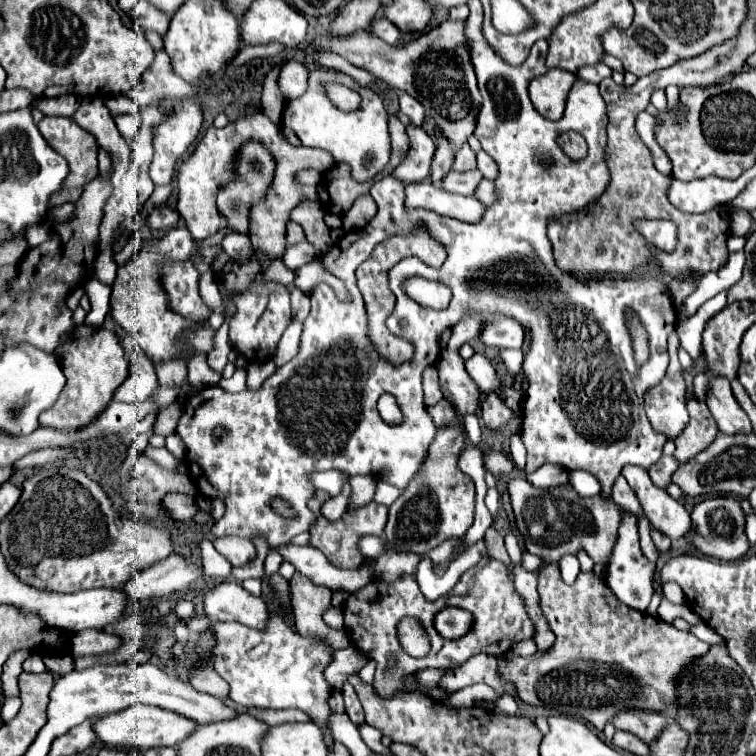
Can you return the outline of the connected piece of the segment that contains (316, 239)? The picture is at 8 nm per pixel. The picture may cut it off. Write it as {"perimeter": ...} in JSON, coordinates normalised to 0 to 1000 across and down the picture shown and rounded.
{"perimeter":[[[398,267],[388,280],[385,280],[385,291],[398,296],[398,302],[403,304],[403,315],[417,325],[419,339],[427,339],[438,331],[440,325],[440,315],[438,315],[438,304],[435,299],[427,294],[430,278],[425,270],[419,267]]]}

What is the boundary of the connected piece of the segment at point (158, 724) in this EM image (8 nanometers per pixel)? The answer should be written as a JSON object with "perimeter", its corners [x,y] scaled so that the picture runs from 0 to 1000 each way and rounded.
{"perimeter":[[[176,931],[160,942],[134,947],[123,963],[126,963],[128,976],[144,989],[165,987],[165,989],[194,992],[194,989],[208,989],[208,987],[231,987],[239,979],[245,979],[250,971],[255,971],[263,963],[263,958],[253,950],[245,950],[234,942],[226,942],[226,939],[218,939],[210,934]]]}

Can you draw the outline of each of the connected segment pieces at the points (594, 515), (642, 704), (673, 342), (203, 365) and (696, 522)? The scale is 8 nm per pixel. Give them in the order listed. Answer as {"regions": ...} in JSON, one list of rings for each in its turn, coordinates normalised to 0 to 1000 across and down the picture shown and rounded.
{"regions":[[[[692,630],[673,638],[673,653],[684,685],[684,698],[694,712],[697,730],[710,733],[726,743],[737,743],[747,733],[763,733],[766,728],[774,728],[790,746],[803,746],[824,685],[824,672],[811,661],[800,661],[795,656],[769,659],[755,646],[755,640],[747,640],[729,646],[729,675],[694,675],[702,659],[718,659],[724,653],[716,646],[702,643]]],[[[721,749],[718,754],[713,754],[713,786],[718,812],[737,841],[734,852],[726,862],[716,862],[700,870],[689,870],[681,865],[668,865],[665,870],[660,870],[663,899],[676,899],[684,907],[687,923],[694,931],[731,937],[742,947],[774,952],[784,958],[792,968],[798,968],[800,958],[806,958],[821,939],[864,939],[893,950],[898,937],[898,897],[906,892],[909,881],[919,870],[935,865],[938,852],[927,849],[914,836],[896,833],[874,817],[864,817],[856,810],[827,802],[784,757],[769,757],[761,772],[753,775],[742,767],[737,749]]],[[[890,439],[884,446],[884,468],[888,474],[882,495],[874,500],[872,511],[861,511],[853,521],[853,542],[858,550],[858,558],[866,563],[866,569],[882,574],[885,579],[898,577],[903,566],[911,558],[911,548],[906,542],[906,500],[903,487],[898,481],[898,444]]],[[[261,468],[255,471],[250,479],[247,479],[247,487],[250,487],[250,508],[258,511],[258,513],[271,513],[271,511],[284,511],[292,497],[276,487],[274,481],[274,474],[271,468]]],[[[951,656],[940,661],[930,661],[922,667],[914,677],[917,701],[911,706],[911,714],[935,735],[943,735],[948,741],[975,741],[991,728],[991,714],[985,706],[985,677],[980,675],[980,667],[970,656]]]]}

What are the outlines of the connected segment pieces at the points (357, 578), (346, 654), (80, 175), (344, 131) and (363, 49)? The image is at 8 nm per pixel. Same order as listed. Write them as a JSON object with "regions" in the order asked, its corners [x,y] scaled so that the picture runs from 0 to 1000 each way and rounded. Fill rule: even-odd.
{"regions":[[[[377,722],[369,725],[369,730],[377,735],[380,743],[385,743],[396,759],[406,762],[414,772],[433,775],[438,780],[459,780],[459,783],[472,783],[483,778],[496,762],[491,754],[491,743],[478,746],[470,754],[451,754],[440,749],[433,735],[417,725],[417,722]]],[[[467,854],[456,860],[443,860],[440,873],[427,886],[427,894],[440,913],[451,913],[454,902],[459,902],[464,892],[472,892],[483,881],[483,876],[485,876],[485,868]]],[[[60,153],[52,161],[52,172],[54,172],[57,183],[65,188],[65,193],[70,198],[75,198],[78,204],[83,204],[83,209],[89,209],[91,225],[94,225],[89,241],[83,243],[81,257],[73,259],[70,270],[78,272],[83,267],[102,267],[104,257],[110,254],[110,246],[115,241],[120,241],[131,230],[131,225],[128,225],[128,185],[126,185],[126,180],[118,177],[115,172],[110,172],[97,156],[89,156],[89,153]]],[[[419,90],[409,98],[406,122],[390,132],[377,135],[377,140],[374,140],[372,177],[388,193],[411,193],[411,196],[438,198],[438,204],[443,206],[446,214],[459,214],[464,220],[464,228],[470,230],[472,241],[491,238],[499,228],[504,228],[512,220],[515,206],[517,206],[517,188],[515,188],[515,175],[512,175],[512,148],[507,143],[504,130],[491,116],[478,114],[464,101],[446,95],[446,93]],[[430,108],[451,108],[451,111],[467,116],[470,122],[475,122],[480,130],[478,143],[464,151],[446,146],[427,124]]],[[[589,26],[533,63],[515,61],[504,50],[491,50],[485,40],[464,45],[464,50],[435,50],[435,45],[430,45],[430,50],[438,56],[438,66],[459,77],[464,85],[483,90],[493,101],[509,106],[517,116],[528,116],[549,127],[602,198],[607,198],[610,190],[618,188],[618,180],[626,177],[639,130],[618,71],[612,29]]]]}

